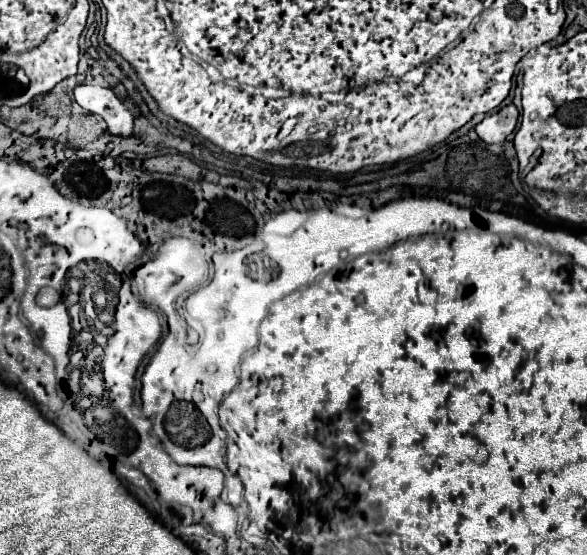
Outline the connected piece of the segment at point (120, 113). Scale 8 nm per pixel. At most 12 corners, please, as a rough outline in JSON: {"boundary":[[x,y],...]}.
{"boundary":[[82,84],[74,98],[102,116],[110,134],[130,138],[134,114],[114,90]]}

